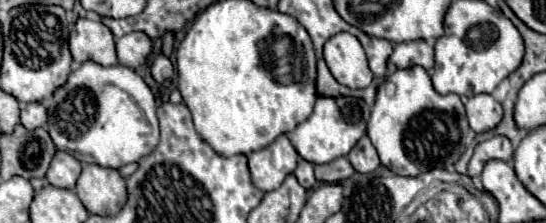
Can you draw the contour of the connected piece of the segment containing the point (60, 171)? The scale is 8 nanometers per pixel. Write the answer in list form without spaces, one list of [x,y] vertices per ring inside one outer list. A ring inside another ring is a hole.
[[[57,151],[55,159],[51,161],[51,167],[47,171],[47,181],[53,187],[61,187],[61,189],[75,189],[77,177],[81,173],[81,163],[65,151]]]

